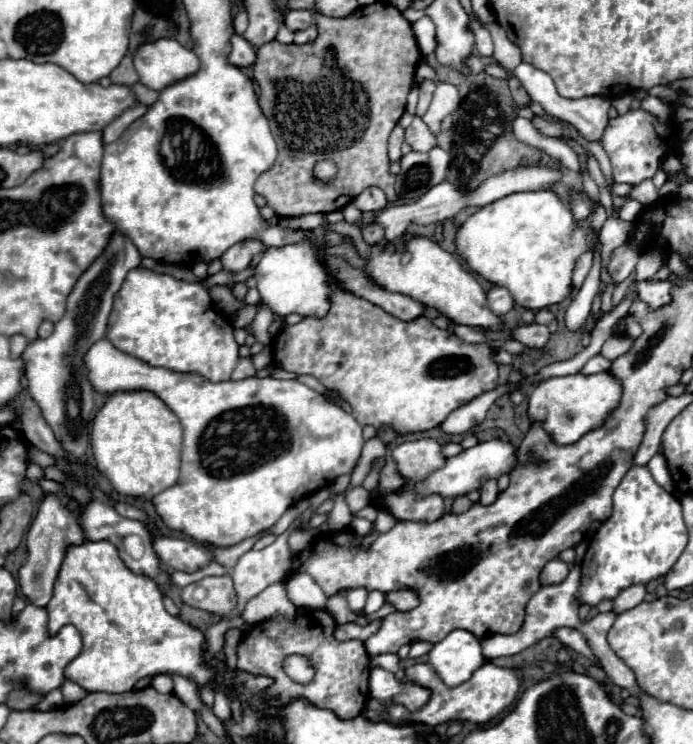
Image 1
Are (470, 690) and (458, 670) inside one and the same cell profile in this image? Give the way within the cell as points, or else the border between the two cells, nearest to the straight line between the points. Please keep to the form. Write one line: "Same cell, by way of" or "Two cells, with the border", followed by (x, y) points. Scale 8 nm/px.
Two cells, with the border (428, 663), (435, 671), (435, 674), (438, 674), (438, 677), (443, 681), (443, 686), (457, 687), (462, 686), (462, 683), (468, 681), (487, 660)

